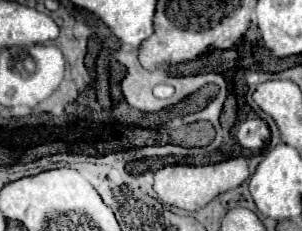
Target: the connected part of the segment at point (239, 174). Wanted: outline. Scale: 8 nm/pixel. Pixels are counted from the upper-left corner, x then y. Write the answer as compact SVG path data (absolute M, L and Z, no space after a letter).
M245 157L227 159L213 165L167 165L155 173L153 189L163 203L187 211L197 211L205 207L211 199L215 199L219 193L239 187L247 177L249 177L249 169Z

